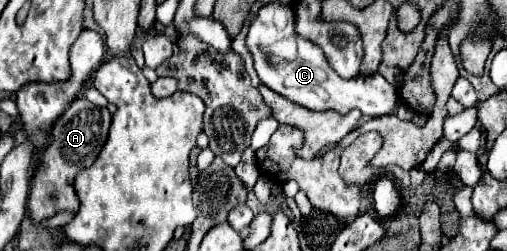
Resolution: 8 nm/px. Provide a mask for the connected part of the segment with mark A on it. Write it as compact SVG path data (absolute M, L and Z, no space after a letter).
M78 98L70 104L60 122L54 126L54 142L44 150L42 164L36 168L36 176L32 180L30 216L34 222L50 218L52 214L58 214L62 210L78 210L80 200L74 192L74 178L80 170L88 168L98 158L102 146L106 144L110 124L112 114L108 112L108 108L94 106L86 98Z

